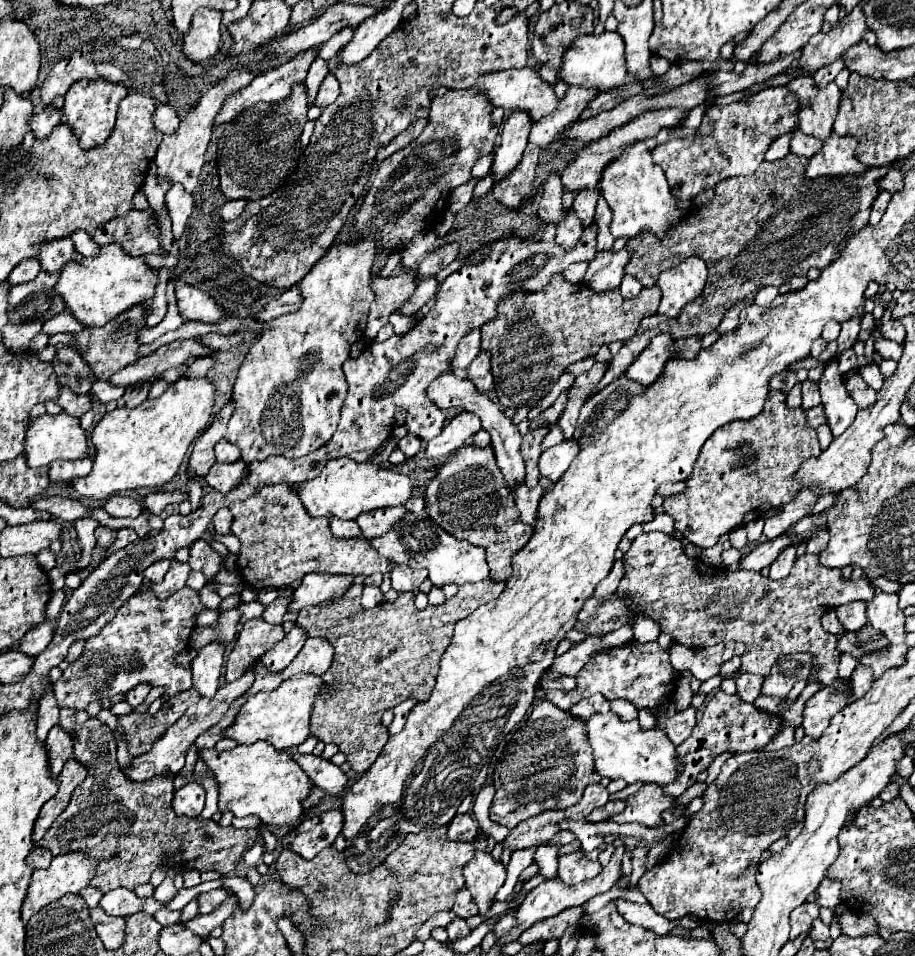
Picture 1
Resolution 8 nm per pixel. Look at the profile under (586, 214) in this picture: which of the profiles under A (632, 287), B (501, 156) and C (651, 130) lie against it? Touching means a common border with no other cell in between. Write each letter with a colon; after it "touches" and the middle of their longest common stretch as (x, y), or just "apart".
A: apart
B: apart
C: touches (584, 189)

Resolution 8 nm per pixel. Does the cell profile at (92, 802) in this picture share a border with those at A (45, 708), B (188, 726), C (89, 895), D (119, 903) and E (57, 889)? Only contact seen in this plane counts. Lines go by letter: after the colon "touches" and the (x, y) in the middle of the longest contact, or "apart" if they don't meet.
A: touches (58, 717)
B: touches (139, 781)
C: touches (97, 887)
D: touches (118, 887)
E: touches (86, 852)

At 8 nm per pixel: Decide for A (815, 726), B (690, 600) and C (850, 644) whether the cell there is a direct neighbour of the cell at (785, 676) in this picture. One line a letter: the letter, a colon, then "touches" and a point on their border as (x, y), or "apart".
A: apart
B: touches (791, 654)
C: apart

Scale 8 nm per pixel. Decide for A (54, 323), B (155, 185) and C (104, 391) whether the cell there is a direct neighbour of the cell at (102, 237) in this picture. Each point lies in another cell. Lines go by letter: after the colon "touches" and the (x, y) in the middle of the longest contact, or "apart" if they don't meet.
A: apart
B: touches (159, 228)
C: apart

